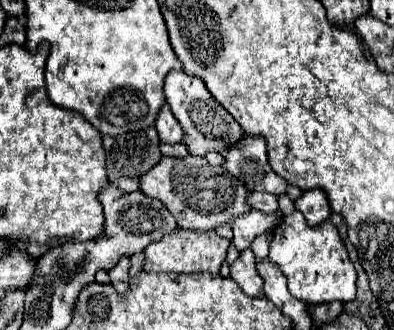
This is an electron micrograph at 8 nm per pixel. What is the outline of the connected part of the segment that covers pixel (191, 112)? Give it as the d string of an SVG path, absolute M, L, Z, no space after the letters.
M171 72L165 78L165 96L171 106L173 116L179 120L185 136L183 142L191 156L205 156L207 152L225 152L243 138L243 128L237 120L209 94L203 80L197 76L187 76L185 72Z

